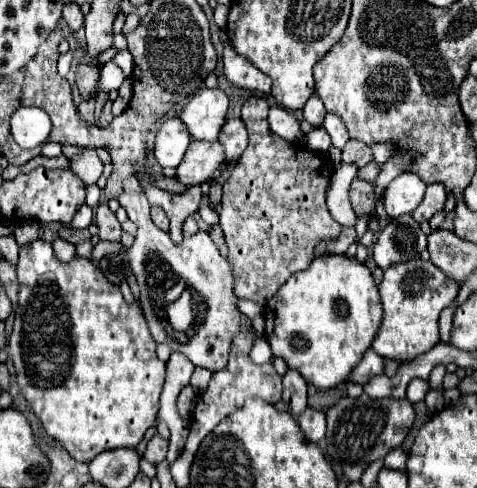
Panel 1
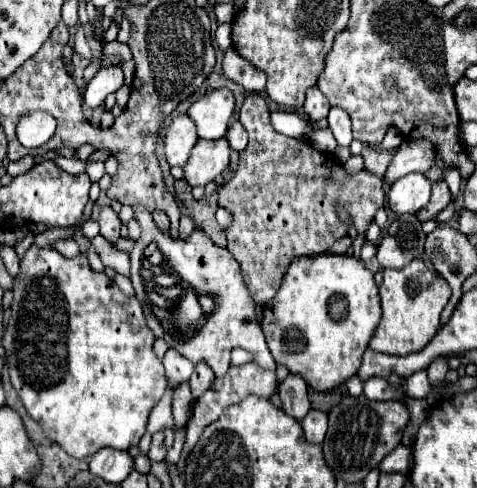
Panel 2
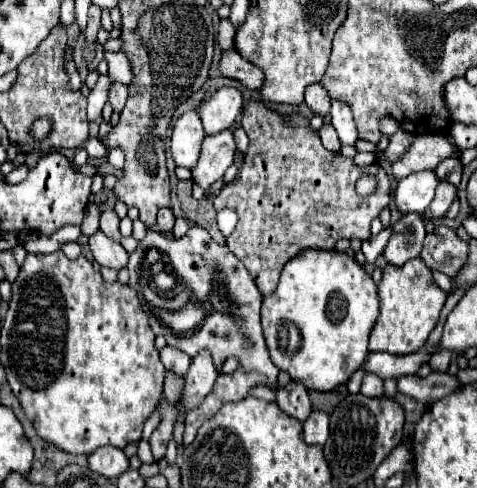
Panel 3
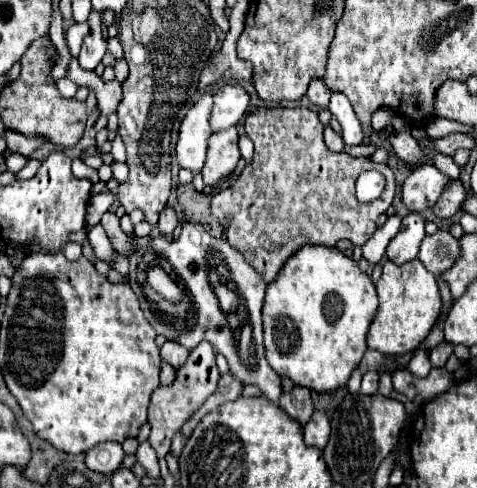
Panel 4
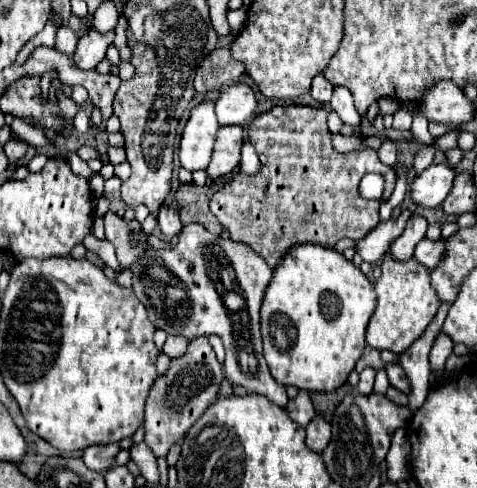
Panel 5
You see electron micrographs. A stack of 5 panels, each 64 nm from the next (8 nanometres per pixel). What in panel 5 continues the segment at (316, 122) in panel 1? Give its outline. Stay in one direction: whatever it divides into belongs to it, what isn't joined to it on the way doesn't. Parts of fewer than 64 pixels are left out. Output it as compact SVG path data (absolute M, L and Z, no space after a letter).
M318 74L314 80L312 80L312 88L310 88L310 94L312 98L318 102L318 104L328 104L330 98L332 98L332 84L322 76Z

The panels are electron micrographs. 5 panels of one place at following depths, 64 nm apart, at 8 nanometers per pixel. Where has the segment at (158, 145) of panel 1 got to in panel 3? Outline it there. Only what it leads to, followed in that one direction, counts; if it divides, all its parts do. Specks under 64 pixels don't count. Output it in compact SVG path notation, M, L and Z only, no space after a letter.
M190 110L176 120L170 136L170 152L176 166L192 168L196 164L204 136L206 134L196 110Z

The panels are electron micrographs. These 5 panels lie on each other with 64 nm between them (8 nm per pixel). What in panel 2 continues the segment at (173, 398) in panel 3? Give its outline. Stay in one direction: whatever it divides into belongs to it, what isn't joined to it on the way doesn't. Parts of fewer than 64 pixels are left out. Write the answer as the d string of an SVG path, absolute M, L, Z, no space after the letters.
M180 384L174 392L174 402L172 402L172 412L174 412L174 420L180 428L186 426L188 418L190 418L190 412L192 412L192 392L190 392L190 386L188 384Z

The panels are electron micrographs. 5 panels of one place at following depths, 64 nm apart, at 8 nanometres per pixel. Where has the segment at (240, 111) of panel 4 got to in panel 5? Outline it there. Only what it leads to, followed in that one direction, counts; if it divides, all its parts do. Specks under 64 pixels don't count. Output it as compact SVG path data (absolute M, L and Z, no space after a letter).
M232 84L226 90L222 88L216 100L216 116L220 126L242 126L254 118L256 98L248 84Z

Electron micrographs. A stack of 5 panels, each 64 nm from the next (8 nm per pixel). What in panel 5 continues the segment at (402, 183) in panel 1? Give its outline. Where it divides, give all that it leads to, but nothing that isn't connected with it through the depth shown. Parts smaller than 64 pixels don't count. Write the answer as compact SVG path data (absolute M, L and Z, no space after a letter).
M430 164L422 174L418 174L410 186L410 198L420 208L436 208L448 196L456 170L444 164Z

